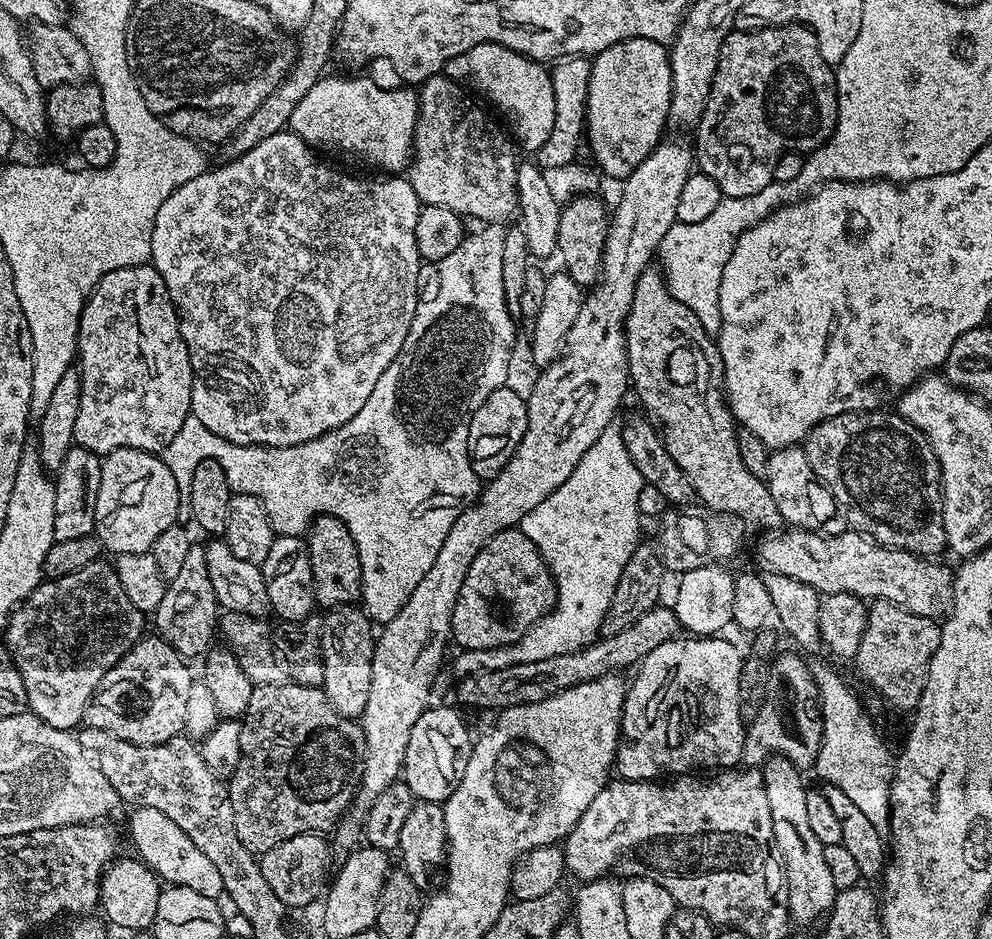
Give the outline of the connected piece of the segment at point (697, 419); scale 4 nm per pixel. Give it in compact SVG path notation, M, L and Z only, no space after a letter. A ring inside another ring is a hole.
M649 266L638 278L634 302L624 323L624 337L628 355L628 378L634 389L634 396L636 392L641 406L645 408L641 409L655 423L670 458L674 458L682 474L690 478L695 499L701 500L708 507L705 509L709 513L737 516L756 528L768 528L764 530L779 529L782 524L780 511L778 506L774 506L774 498L770 498L767 483L746 470L739 454L736 437L738 425L728 408L726 393L722 387L724 367L720 349L716 347L715 339L704 329L702 322L698 322L694 310L690 310L690 306L682 306L682 302L678 302L678 298L670 294L664 282L663 271Z

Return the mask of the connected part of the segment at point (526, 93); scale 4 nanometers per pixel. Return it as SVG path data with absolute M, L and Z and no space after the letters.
M479 44L466 50L466 54L458 54L458 58L450 58L450 62L446 62L443 75L449 76L456 84L471 90L477 97L485 96L504 115L503 123L511 139L519 147L521 144L528 154L536 153L544 145L546 138L550 138L550 129L554 127L554 86L549 69L541 61L531 60L530 57L518 54L506 46Z

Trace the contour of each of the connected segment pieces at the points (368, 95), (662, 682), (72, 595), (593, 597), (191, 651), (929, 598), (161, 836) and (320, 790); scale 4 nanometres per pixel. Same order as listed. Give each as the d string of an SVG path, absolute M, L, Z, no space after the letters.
M325 75L294 106L288 128L310 145L353 152L388 174L407 169L412 154L412 135L416 129L418 96L411 87L383 88L368 76Z
M724 638L680 639L667 640L658 650L650 650L635 669L636 677L627 685L624 711L620 714L622 739L616 746L614 761L615 771L625 780L656 780L669 774L691 773L688 772L691 768L732 770L741 763L746 735L746 724L740 719L738 706L742 655L730 641L720 640Z
M104 558L94 560L89 565L82 566L80 570L76 570L74 573L67 574L66 577L60 577L57 580L45 579L14 609L12 617L8 619L8 627L3 629L2 632L3 643L7 644L8 653L12 656L12 665L16 667L18 674L22 674L22 686L26 686L27 711L37 716L42 722L46 722L55 728L76 730L81 727L86 706L92 700L96 687L100 685L102 678L142 639L146 632L146 629L144 629L145 613L140 612L138 606L134 606L134 602L130 602L130 598L126 598L126 590L122 590L122 582L118 582L115 567L109 561L107 564L105 560Z
M609 430L596 439L586 454L582 454L582 462L574 466L574 474L570 474L570 478L566 478L566 482L550 494L550 498L538 502L538 506L534 506L534 510L520 520L520 532L534 542L556 582L556 603L548 613L552 618L552 632L568 632L568 636L584 636L584 632L599 633L600 623L610 606L623 567L642 540L638 494L644 484L638 466L630 462L623 435L619 431Z
M193 543L192 549L186 553L186 559L180 572L173 580L167 581L162 594L162 602L158 602L154 613L157 628L155 628L155 631L160 639L166 641L170 646L174 646L177 654L185 658L191 658L191 656L203 657L213 647L212 632L214 636L214 629L218 624L218 605L214 594L214 586L210 586L210 570L206 570L204 549L205 545L203 543Z
M789 527L765 536L768 537L760 544L760 560L765 569L794 578L818 593L845 592L868 602L885 600L907 612L933 618L939 617L952 603L954 572L951 567L936 564L940 562L932 558L903 552L901 548L887 548L855 530L822 536L818 532L807 532L805 528Z
M136 808L133 816L128 820L128 832L132 835L132 844L136 847L135 855L143 860L161 881L172 886L183 886L190 890L198 890L198 894L206 894L213 898L219 897L223 893L222 878L218 875L218 870L214 867L214 862L182 834L181 828L166 814L158 810L149 808Z
M291 682L255 685L250 694L250 706L246 706L240 720L240 757L238 758L238 766L226 780L230 806L234 806L234 830L238 830L238 842L242 842L242 846L246 846L246 850L250 850L253 854L263 854L295 836L301 836L307 832L324 834L327 833L327 828L328 831L335 829L336 825L340 823L341 816L351 806L357 788L360 787L360 775L364 765L365 750L366 742L364 741L363 727L356 720L347 720L342 714L338 714L338 710L334 710L334 706L330 706L323 688L311 688L310 686L302 686Z

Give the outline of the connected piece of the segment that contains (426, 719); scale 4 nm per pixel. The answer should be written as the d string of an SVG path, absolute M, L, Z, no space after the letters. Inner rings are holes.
M428 707L422 718L414 722L414 730L410 730L402 783L411 790L417 801L429 800L438 804L448 800L458 782L462 782L462 774L466 774L466 762L470 762L473 743L474 736L468 733L463 718L454 709Z

